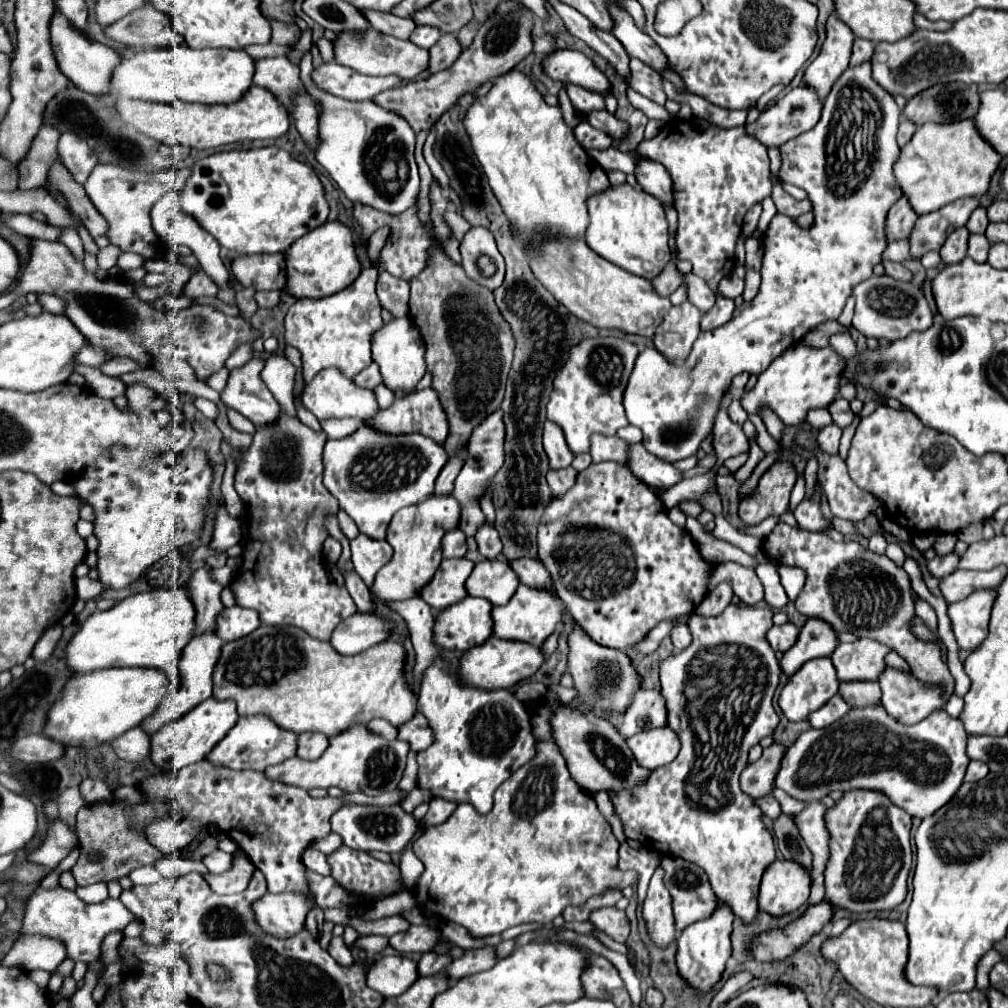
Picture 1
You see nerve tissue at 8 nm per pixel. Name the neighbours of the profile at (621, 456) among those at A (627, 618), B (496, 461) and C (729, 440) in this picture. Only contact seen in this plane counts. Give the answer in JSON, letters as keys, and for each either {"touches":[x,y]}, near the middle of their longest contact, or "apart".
{"A":{"touches":[610,460]},"B":"apart","C":"apart"}

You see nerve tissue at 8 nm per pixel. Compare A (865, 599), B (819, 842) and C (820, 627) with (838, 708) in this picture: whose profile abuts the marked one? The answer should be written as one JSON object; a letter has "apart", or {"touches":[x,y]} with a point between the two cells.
{"A":"apart","B":{"touches":[832,722]},"C":"apart"}

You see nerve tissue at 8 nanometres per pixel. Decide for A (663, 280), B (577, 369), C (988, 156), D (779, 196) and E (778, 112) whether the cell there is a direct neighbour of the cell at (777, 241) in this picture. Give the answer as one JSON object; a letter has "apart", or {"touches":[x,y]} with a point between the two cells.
{"A":"apart","B":{"touches":[625,387]},"C":{"touches":[894,173]},"D":{"touches":[786,215]},"E":{"touches":[806,130]}}

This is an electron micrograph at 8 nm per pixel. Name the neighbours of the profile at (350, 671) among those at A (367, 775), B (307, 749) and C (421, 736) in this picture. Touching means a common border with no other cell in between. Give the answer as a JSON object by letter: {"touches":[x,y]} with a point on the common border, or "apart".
{"A":{"touches":[347,728]},"B":{"touches":[316,733]},"C":{"touches":[408,720]}}

